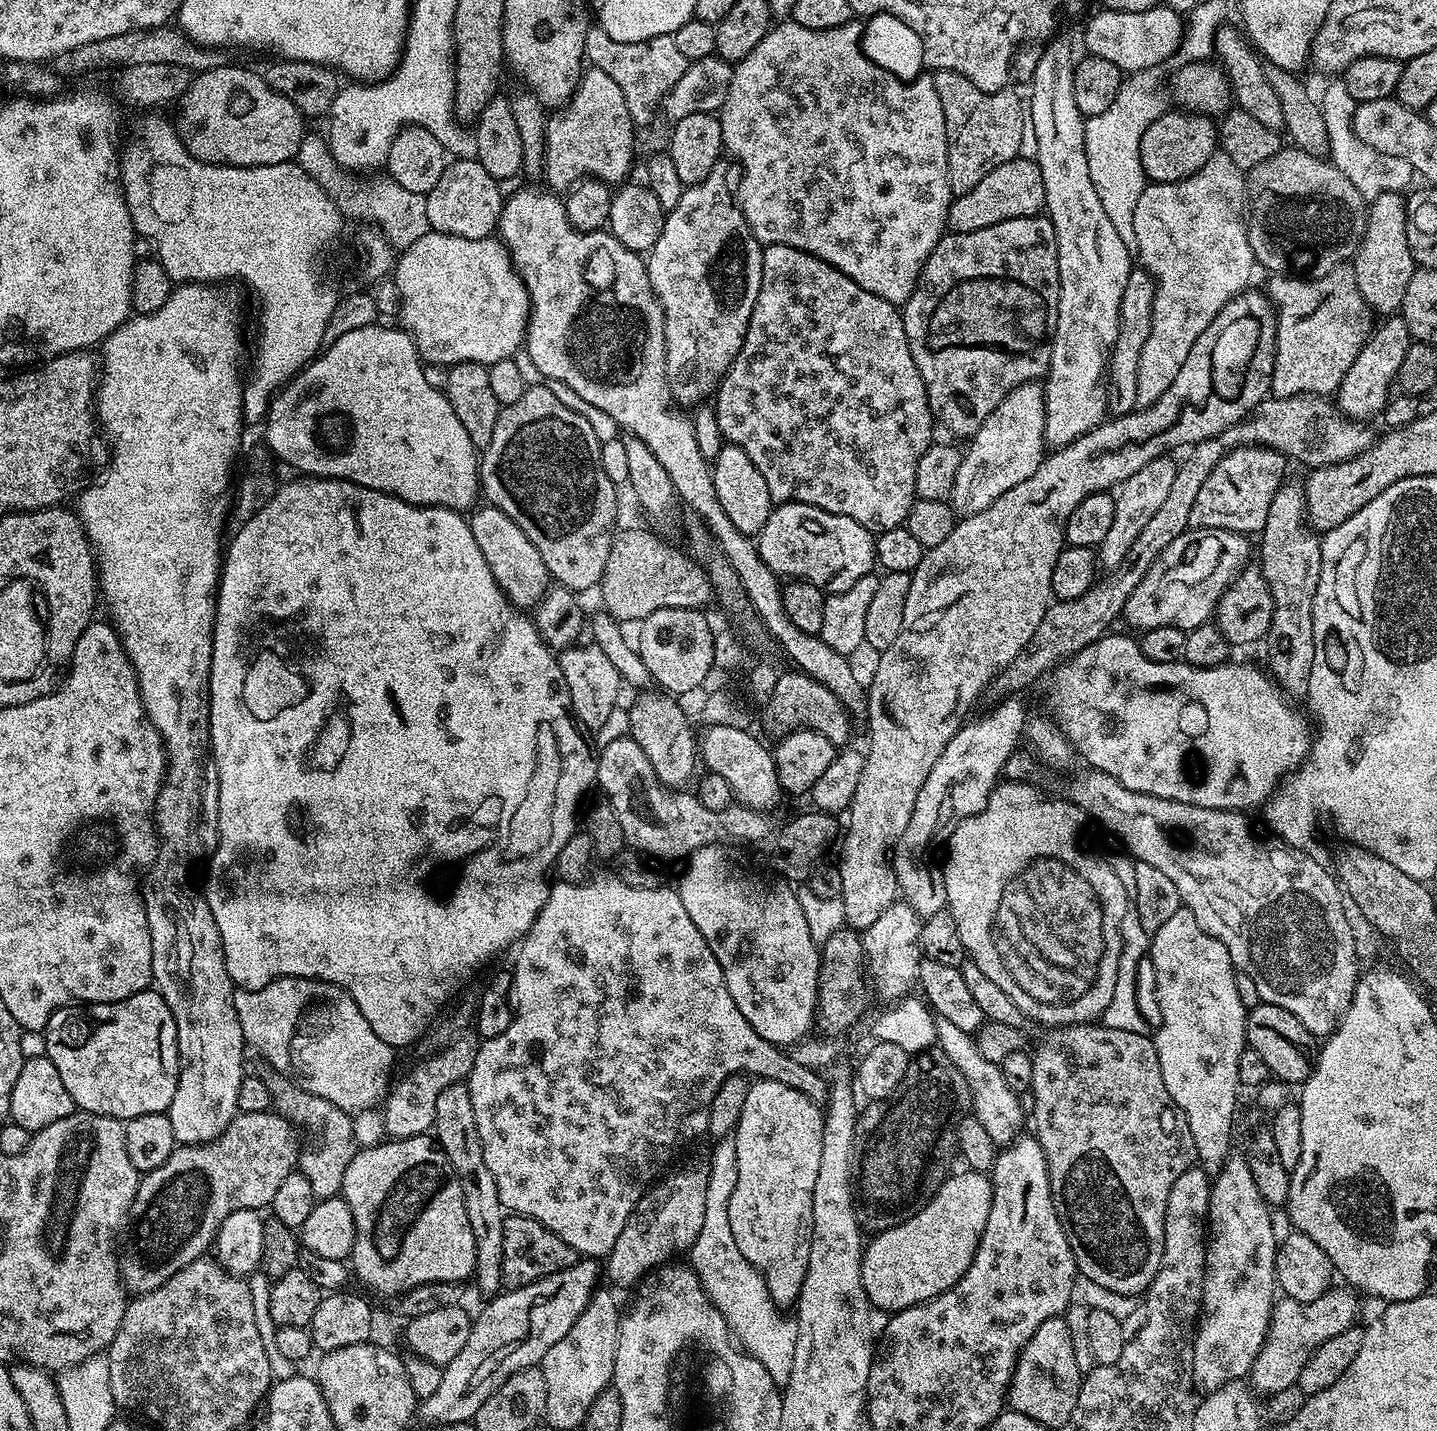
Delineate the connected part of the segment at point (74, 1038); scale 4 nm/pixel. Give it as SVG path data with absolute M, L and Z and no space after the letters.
M145 990L113 1004L59 1008L49 1018L43 1034L48 1060L54 1062L54 1070L58 1070L79 1111L102 1114L121 1122L142 1114L167 1113L174 1090L180 1085L180 1055L174 1014L170 1014L170 1006L166 1006L159 992Z

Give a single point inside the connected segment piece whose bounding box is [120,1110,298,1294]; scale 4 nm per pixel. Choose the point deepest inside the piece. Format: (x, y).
(179, 1207)

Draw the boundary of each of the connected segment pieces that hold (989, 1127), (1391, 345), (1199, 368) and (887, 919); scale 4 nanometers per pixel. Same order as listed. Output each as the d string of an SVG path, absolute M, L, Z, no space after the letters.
M936 1016L936 1044L940 1051L946 1054L946 1058L950 1058L954 1066L958 1066L962 1078L966 1078L972 1095L971 1111L978 1118L978 1122L986 1126L986 1134L990 1134L990 1138L998 1146L1011 1144L1021 1135L1020 1127L1024 1124L1024 1116L1026 1120L1026 1108L1020 1105L1021 1097L1017 1092L1006 1086L1006 1078L1002 1078L1000 1066L985 1059L973 1033L958 1030L954 1022L949 1022L941 1016Z
M1392 314L1385 320L1388 321L1381 328L1379 325L1368 337L1355 362L1345 374L1344 381L1334 393L1336 407L1352 420L1368 422L1371 421L1371 416L1379 417L1383 413L1393 391L1391 388L1394 388L1398 370L1402 366L1402 358L1406 358L1406 350L1414 343L1403 315Z
M1215 319L1198 334L1198 342L1190 346L1190 354L1186 354L1186 362L1182 362L1182 370L1170 382L1170 390L1158 398L1158 402L1147 405L1143 410L1133 410L1127 414L1115 417L1120 424L1120 436L1128 436L1132 440L1132 448L1140 448L1140 444L1152 444L1152 440L1160 440L1160 436L1168 436L1172 428L1180 428L1180 420L1188 416L1188 412L1200 412L1206 406L1206 402L1214 394L1212 386L1212 355L1214 346L1218 346L1218 338L1222 334L1220 320Z
M897 902L886 906L882 915L869 928L863 929L864 958L868 970L870 988L884 1002L905 999L917 983L920 975L920 926L922 917L908 904Z

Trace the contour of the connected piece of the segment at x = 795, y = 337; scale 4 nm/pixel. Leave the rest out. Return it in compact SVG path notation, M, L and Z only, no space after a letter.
M770 244L764 248L762 286L758 290L758 298L754 302L754 310L750 314L748 329L736 361L714 393L714 407L718 430L722 430L725 441L746 450L750 462L754 462L762 478L766 478L766 490L770 490L770 498L776 504L795 502L818 506L830 514L854 518L854 522L858 522L873 534L901 527L907 521L910 506L918 498L914 486L914 470L917 469L918 458L934 440L934 417L928 405L926 386L918 374L918 366L914 366L908 340L904 337L904 317L901 309L886 302L886 298L878 298L878 294L870 294L870 290L862 290L858 282L854 282L834 266L794 246Z

